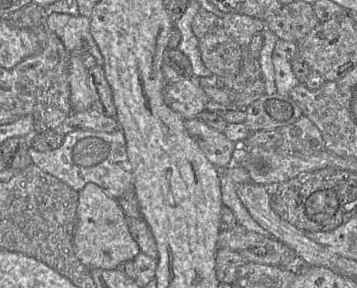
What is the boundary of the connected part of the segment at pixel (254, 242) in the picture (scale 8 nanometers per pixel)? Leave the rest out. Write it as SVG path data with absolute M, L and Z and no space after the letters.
M239 224L229 230L220 231L217 248L236 251L247 263L269 266L286 265L297 256L291 248L279 240L250 231Z

